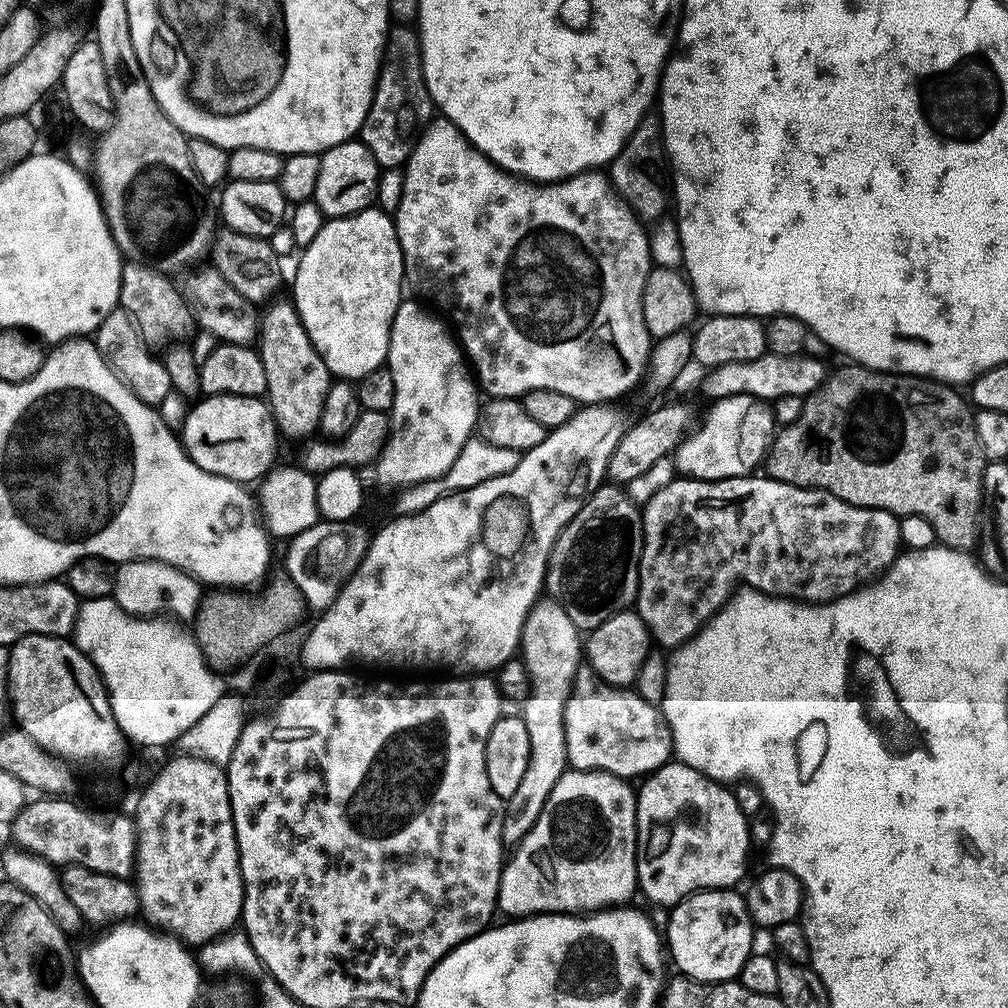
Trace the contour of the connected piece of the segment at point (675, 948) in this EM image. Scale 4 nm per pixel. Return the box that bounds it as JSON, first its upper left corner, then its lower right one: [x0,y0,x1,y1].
[666,890,754,984]

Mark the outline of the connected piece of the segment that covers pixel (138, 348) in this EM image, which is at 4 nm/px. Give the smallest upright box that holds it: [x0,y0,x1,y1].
[94,306,173,406]

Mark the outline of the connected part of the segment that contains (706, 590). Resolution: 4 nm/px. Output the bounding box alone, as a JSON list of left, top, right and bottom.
[634,474,901,650]

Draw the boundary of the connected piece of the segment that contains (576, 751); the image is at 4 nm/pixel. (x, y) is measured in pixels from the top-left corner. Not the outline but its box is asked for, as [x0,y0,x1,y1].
[564,666,674,778]

